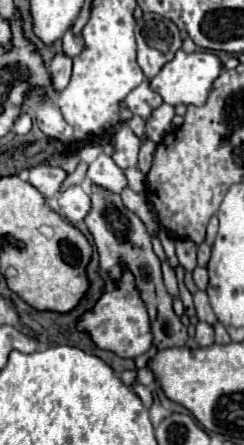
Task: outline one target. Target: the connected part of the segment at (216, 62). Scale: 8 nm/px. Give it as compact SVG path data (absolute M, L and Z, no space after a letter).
M182 49L176 53L174 61L166 63L162 67L162 73L158 73L158 77L154 77L154 81L150 83L152 89L164 99L164 103L170 105L204 105L210 89L214 85L214 81L220 77L224 65L220 61L220 57L213 51L203 50L194 51L194 53L184 53Z

